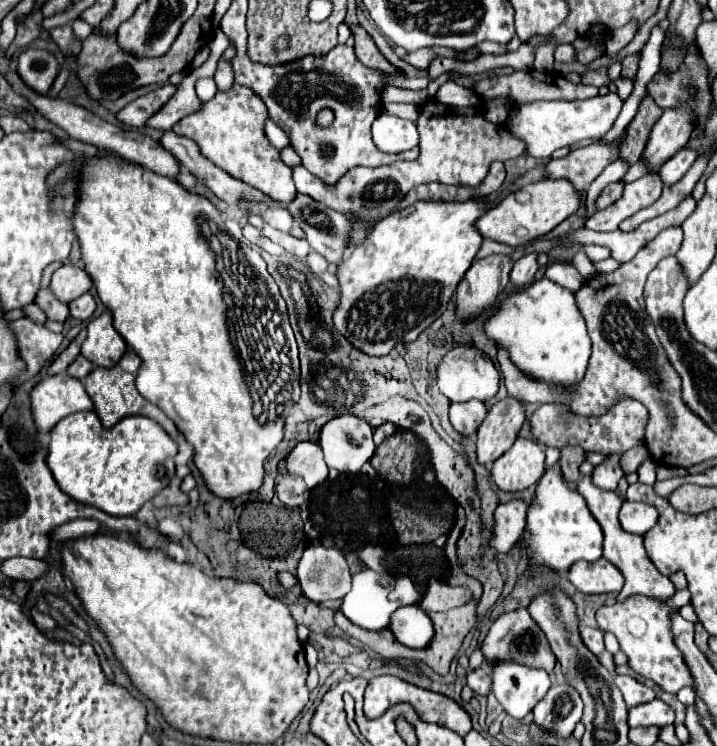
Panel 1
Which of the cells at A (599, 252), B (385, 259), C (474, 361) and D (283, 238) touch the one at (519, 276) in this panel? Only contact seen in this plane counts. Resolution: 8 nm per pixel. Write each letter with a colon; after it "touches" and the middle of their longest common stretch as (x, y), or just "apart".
A: apart
B: apart
C: apart
D: apart

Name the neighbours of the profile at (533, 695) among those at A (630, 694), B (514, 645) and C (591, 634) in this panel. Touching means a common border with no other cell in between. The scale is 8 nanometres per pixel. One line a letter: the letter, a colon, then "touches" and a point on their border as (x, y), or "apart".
A: apart
B: touches (522, 665)
C: apart

